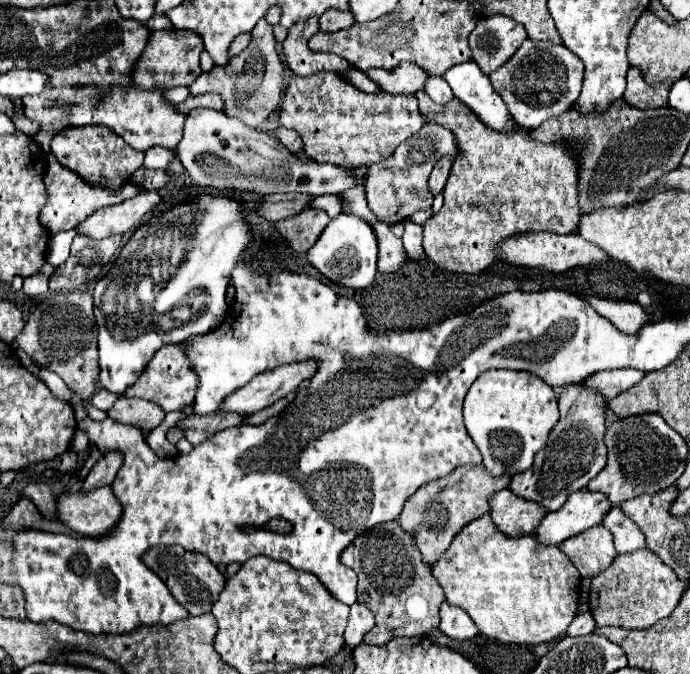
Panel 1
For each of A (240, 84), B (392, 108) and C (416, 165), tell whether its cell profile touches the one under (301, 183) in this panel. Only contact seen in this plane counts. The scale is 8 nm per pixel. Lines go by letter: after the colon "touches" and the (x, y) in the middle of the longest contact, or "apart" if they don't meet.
A: touches (240, 120)
B: touches (333, 163)
C: touches (365, 175)

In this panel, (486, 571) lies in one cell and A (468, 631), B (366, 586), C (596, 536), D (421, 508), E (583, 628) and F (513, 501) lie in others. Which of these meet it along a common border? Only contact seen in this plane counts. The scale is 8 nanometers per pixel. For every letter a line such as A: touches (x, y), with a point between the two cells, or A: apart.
A: touches (466, 614)
B: touches (438, 584)
C: touches (570, 561)
D: touches (456, 535)
E: touches (569, 624)
F: touches (505, 534)

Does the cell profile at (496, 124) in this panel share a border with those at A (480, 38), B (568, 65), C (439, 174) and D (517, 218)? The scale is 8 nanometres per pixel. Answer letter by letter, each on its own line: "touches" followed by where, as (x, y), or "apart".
A: touches (479, 68)
B: touches (503, 101)
C: apart
D: touches (482, 122)

